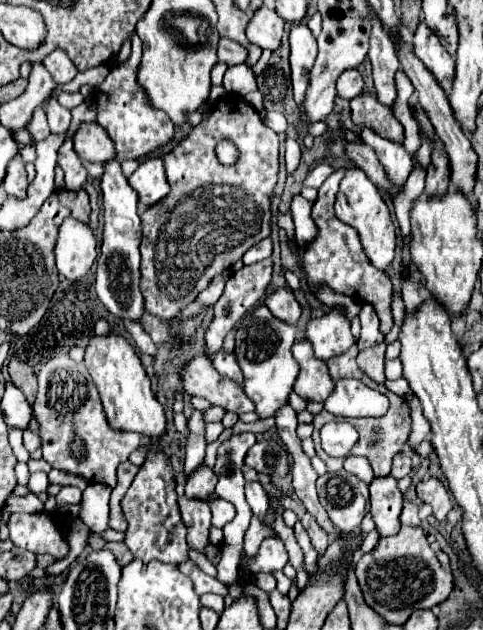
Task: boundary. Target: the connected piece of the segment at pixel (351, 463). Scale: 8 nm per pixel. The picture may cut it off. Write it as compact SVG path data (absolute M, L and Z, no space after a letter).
M348 456L348 458L344 460L344 470L346 470L346 472L352 472L352 474L354 474L354 476L358 476L360 480L364 480L366 484L370 484L370 482L372 482L372 478L374 478L372 468L370 468L370 464L368 464L364 458Z

